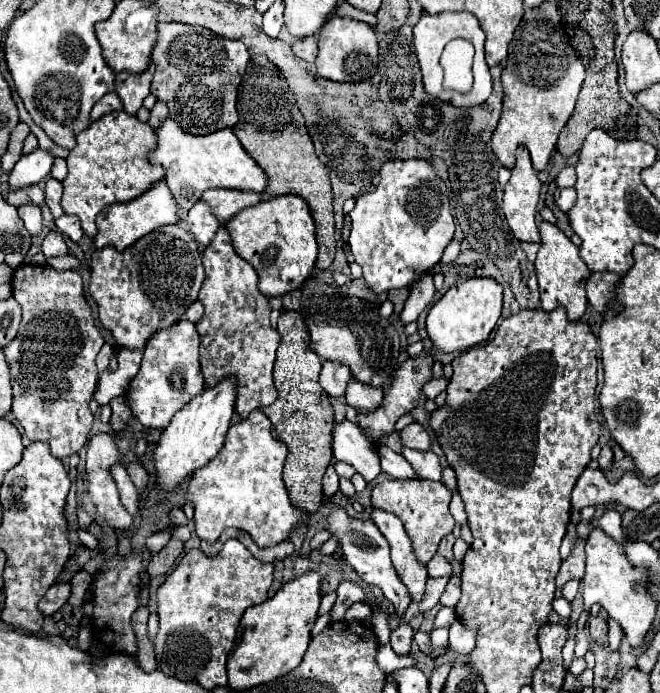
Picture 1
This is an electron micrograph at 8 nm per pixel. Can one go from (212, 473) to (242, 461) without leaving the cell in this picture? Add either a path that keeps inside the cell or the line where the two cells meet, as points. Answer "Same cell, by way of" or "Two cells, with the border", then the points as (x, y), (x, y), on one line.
Same cell, by way of (227, 469)

